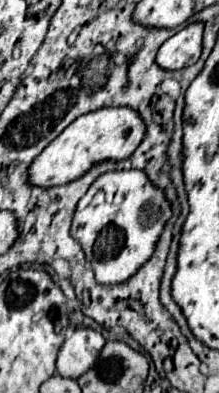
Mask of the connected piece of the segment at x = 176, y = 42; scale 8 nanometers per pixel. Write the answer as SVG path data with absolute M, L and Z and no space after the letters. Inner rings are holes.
M199 22L189 24L163 42L163 46L157 52L155 62L163 70L185 68L199 60L201 48L203 48L201 44L203 44L203 24L199 24Z

